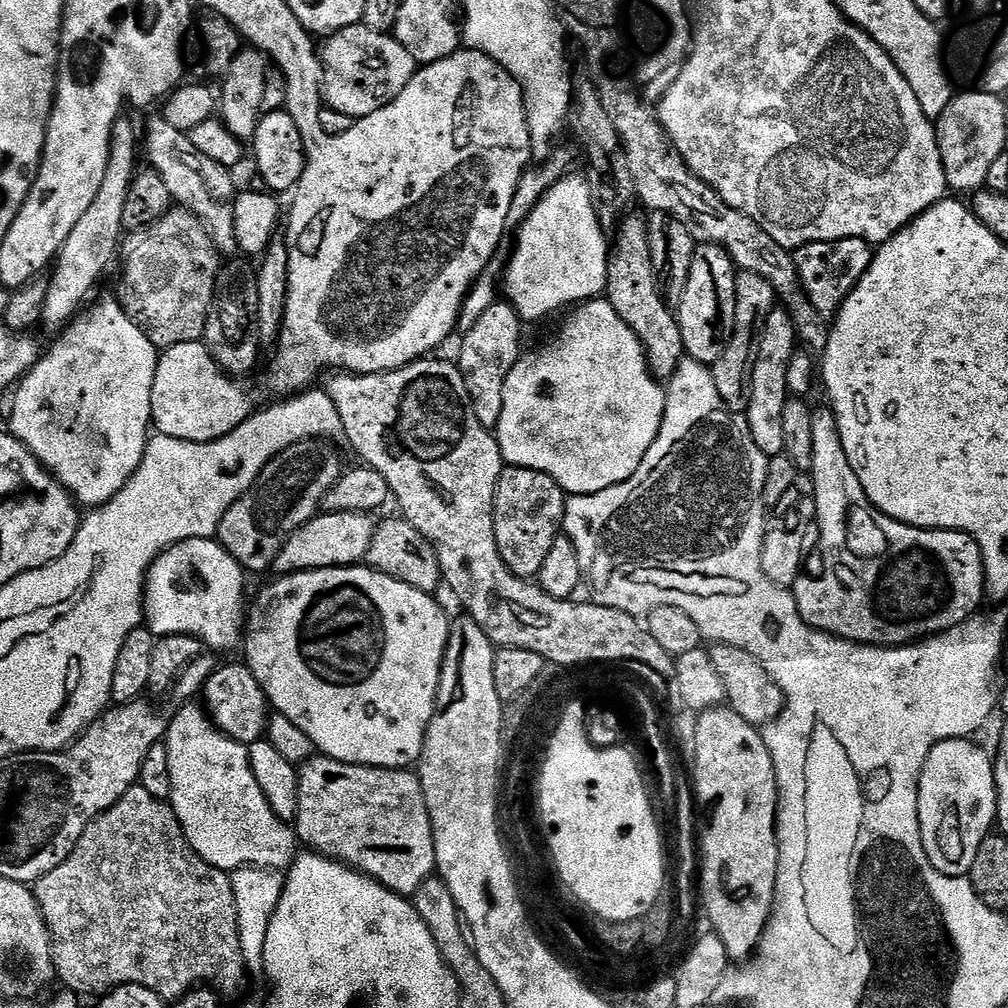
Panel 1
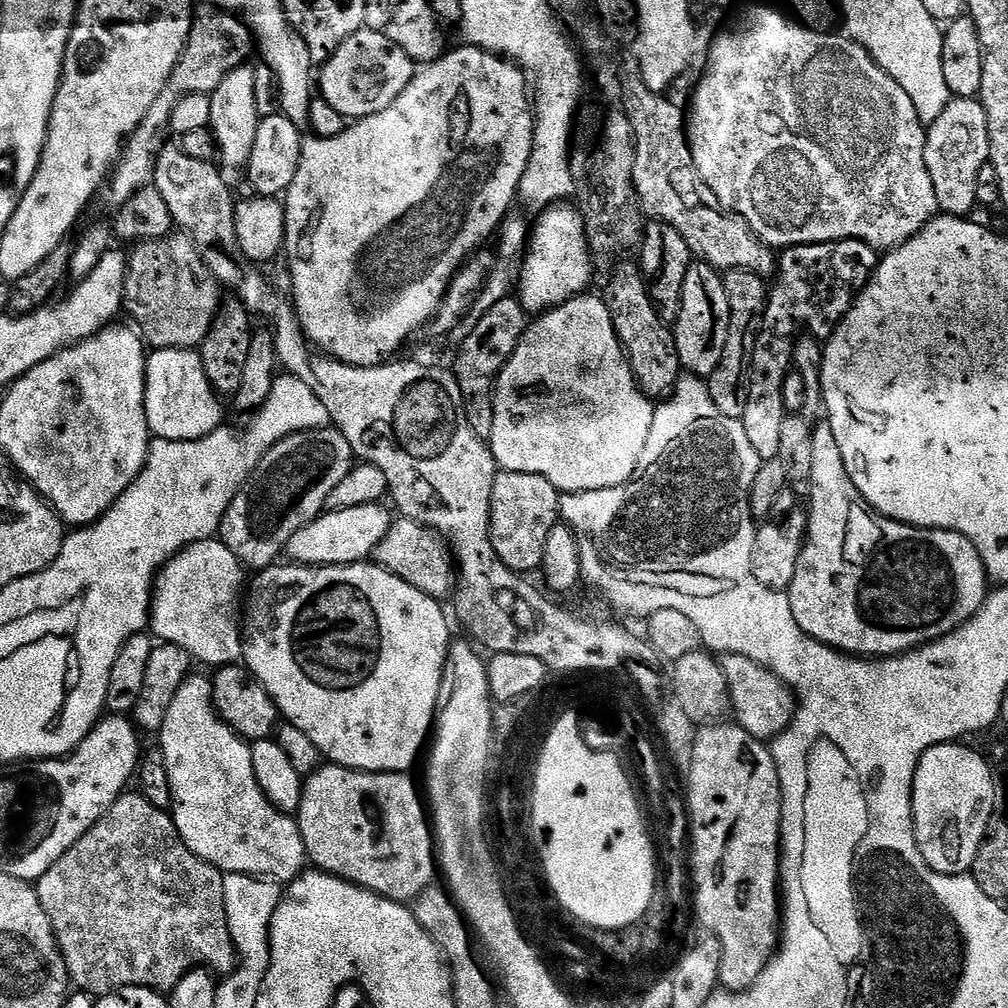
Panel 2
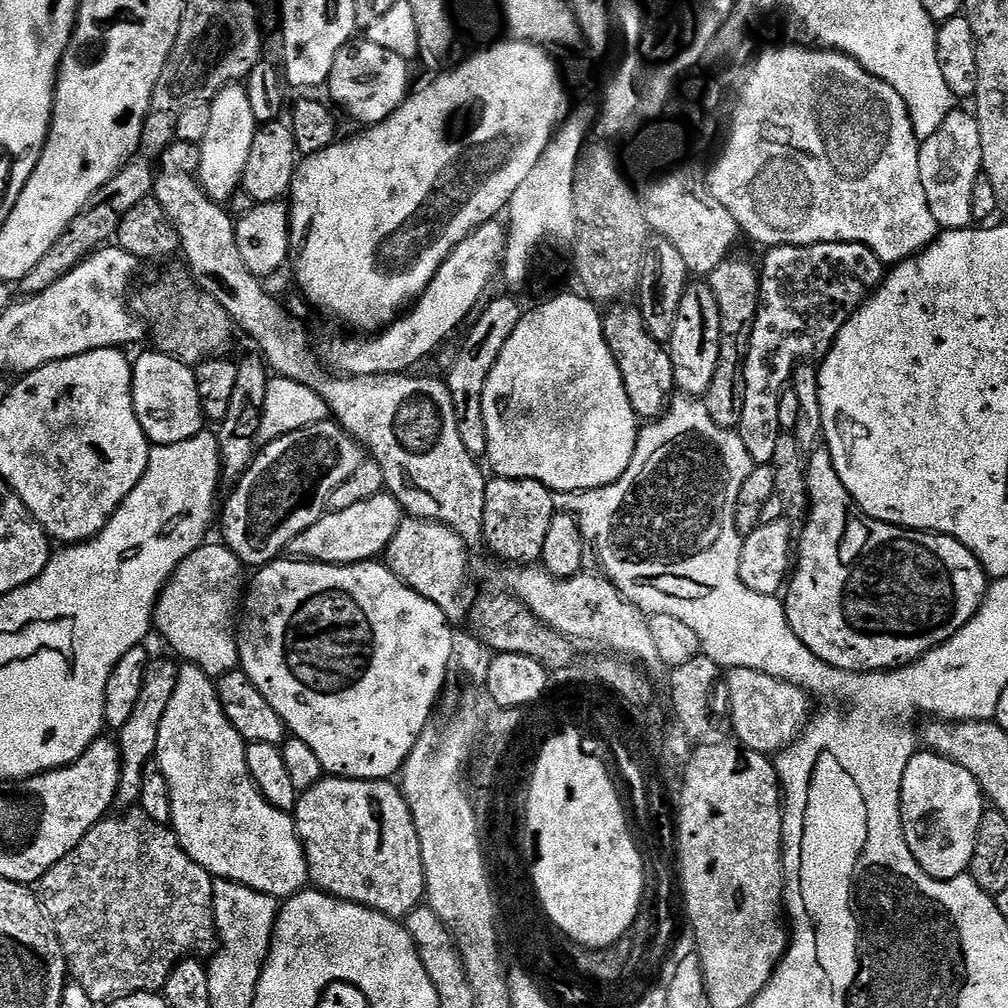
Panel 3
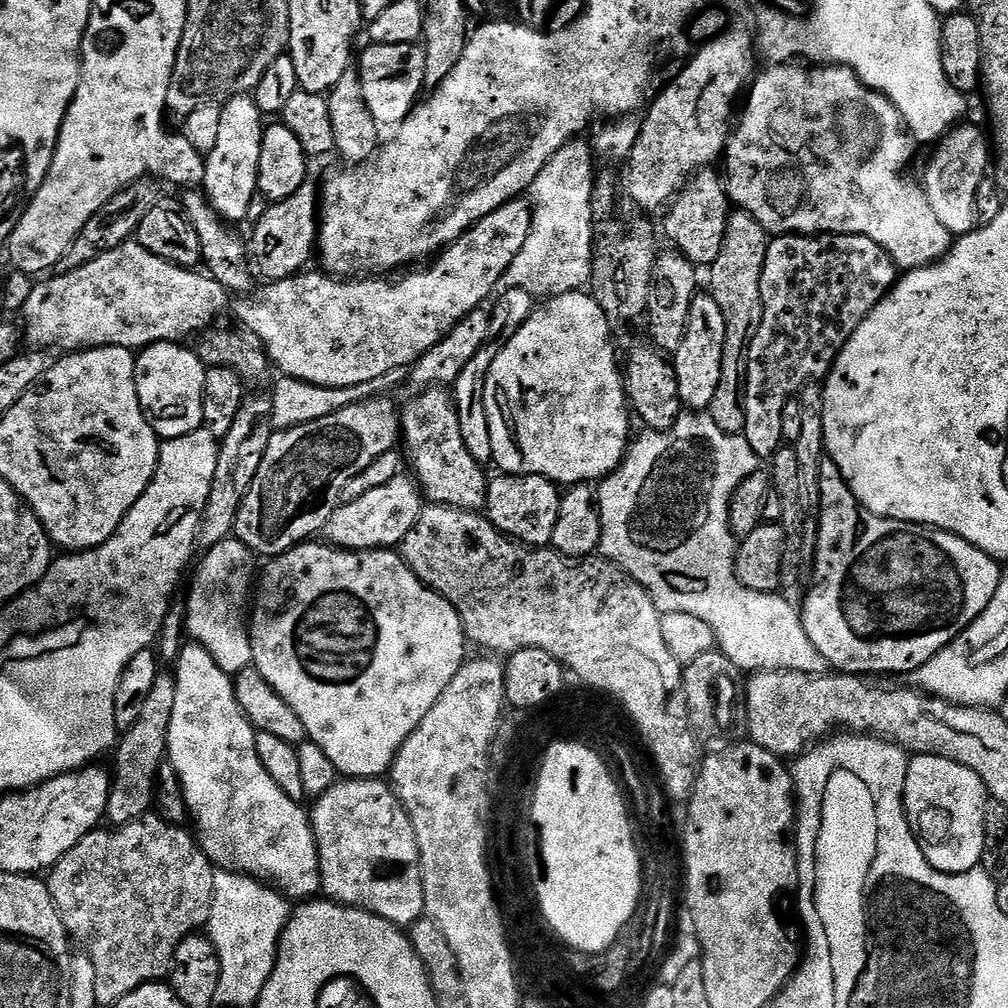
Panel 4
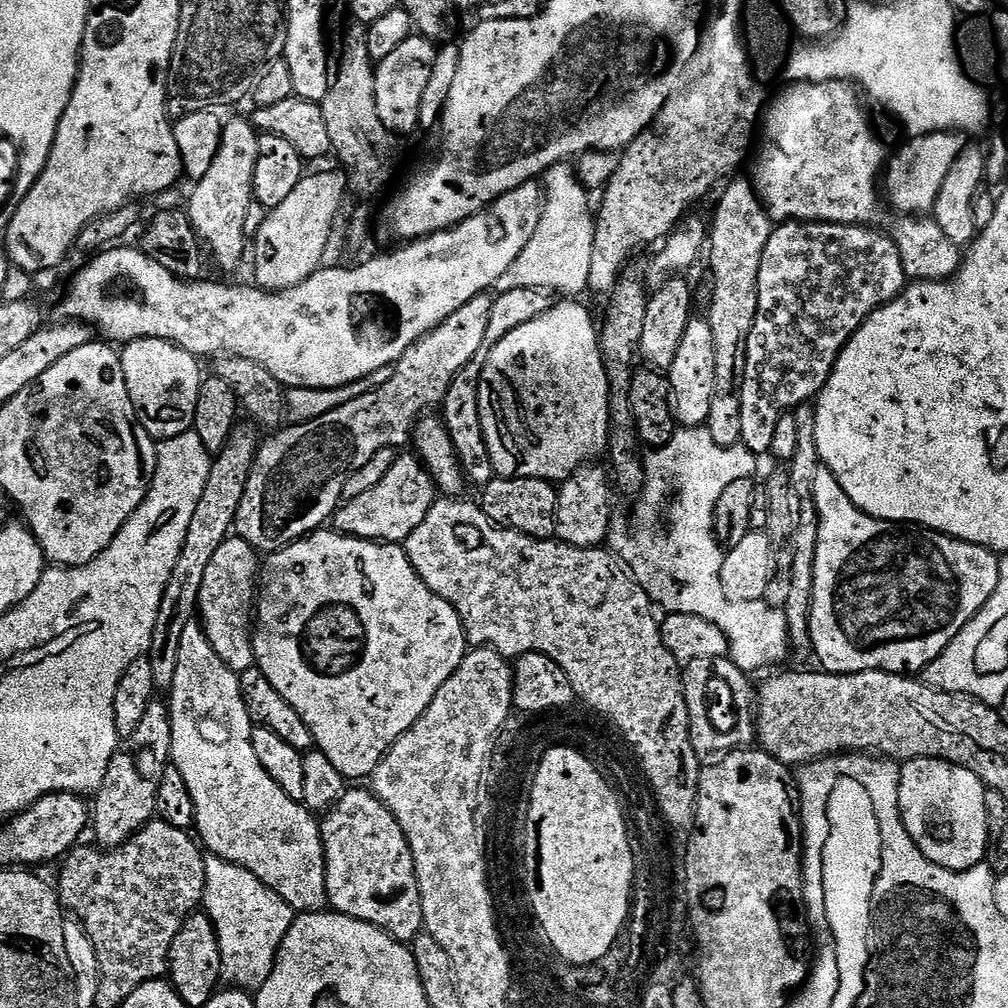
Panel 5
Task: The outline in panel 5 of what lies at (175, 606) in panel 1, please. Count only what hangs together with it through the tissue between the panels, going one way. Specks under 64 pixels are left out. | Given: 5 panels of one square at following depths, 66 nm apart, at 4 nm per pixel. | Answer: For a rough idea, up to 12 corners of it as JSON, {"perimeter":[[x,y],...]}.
{"perimeter":[[232,534],[202,582],[199,619],[218,658],[253,667],[262,560]]}

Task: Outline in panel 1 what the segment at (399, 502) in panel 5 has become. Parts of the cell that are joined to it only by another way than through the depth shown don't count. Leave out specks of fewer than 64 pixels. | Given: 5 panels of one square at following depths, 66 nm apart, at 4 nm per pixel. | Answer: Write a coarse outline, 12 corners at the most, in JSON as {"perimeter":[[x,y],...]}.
{"perimeter":[[313,515],[283,541],[277,573],[361,563],[377,521]]}

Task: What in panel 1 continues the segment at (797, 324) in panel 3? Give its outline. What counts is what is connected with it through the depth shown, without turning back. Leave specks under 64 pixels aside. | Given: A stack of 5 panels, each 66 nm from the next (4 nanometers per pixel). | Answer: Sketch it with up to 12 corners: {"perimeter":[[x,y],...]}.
{"perimeter":[[860,239],[793,251],[803,293],[821,317],[839,309],[868,268]]}

